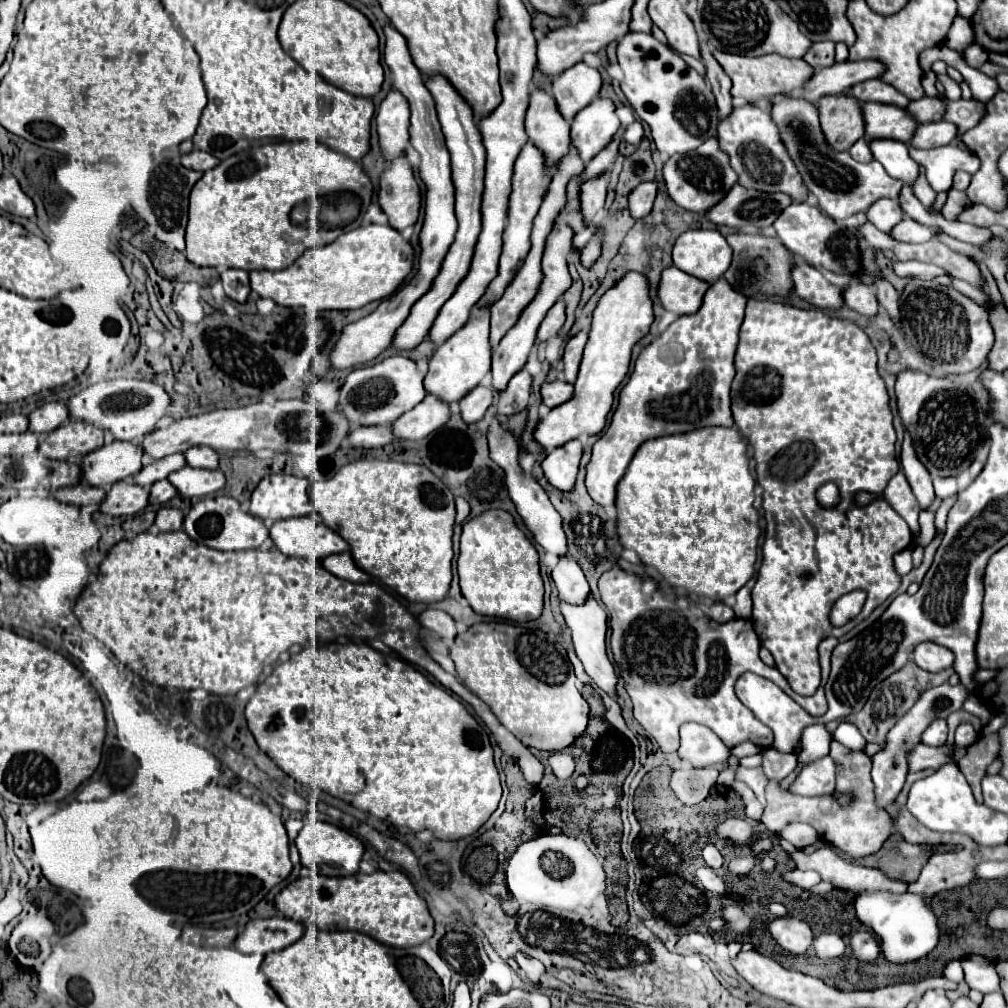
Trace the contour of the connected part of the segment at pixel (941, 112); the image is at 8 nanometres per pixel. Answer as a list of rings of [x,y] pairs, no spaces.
[[[939,94],[939,96],[923,96],[919,100],[913,100],[909,106],[907,106],[909,114],[919,122],[937,122],[945,116],[945,94]]]

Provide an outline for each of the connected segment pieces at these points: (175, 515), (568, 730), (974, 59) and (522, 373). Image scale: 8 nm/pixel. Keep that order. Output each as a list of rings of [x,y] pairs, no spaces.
[[[161,508],[157,512],[155,524],[161,532],[171,532],[171,530],[179,530],[183,526],[183,512],[177,508]]]
[[[481,622],[473,624],[465,634],[459,634],[451,646],[451,658],[455,662],[459,680],[477,694],[497,716],[497,720],[527,748],[559,752],[571,746],[587,728],[589,704],[575,686],[573,666],[565,648],[559,642],[549,642],[541,630],[527,630],[517,624],[505,622]]]
[[[971,44],[967,48],[967,52],[965,52],[965,62],[969,66],[973,66],[973,68],[979,68],[981,64],[985,64],[987,58],[989,58],[989,52],[983,46],[979,46],[979,44]]]
[[[519,370],[511,380],[505,392],[497,394],[497,412],[511,416],[521,412],[531,396],[531,374],[527,370]]]

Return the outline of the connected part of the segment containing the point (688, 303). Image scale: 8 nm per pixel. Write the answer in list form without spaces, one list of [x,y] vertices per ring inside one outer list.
[[[671,266],[665,268],[657,286],[657,298],[665,310],[675,314],[691,314],[701,308],[703,294],[707,292],[709,284],[681,272],[679,268]]]

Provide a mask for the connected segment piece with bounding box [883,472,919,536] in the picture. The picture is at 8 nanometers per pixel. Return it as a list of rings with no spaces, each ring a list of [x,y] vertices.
[[[899,472],[891,478],[889,486],[883,492],[883,498],[905,518],[913,536],[919,536],[919,522],[917,522],[919,502],[917,502],[917,498],[915,498],[915,494],[913,494],[903,472]]]

